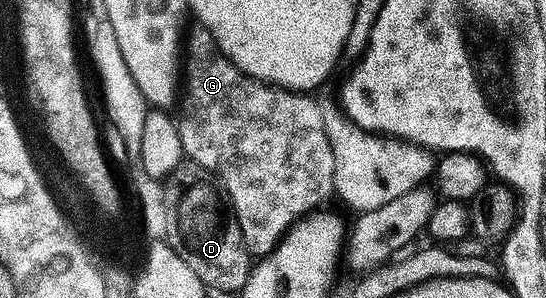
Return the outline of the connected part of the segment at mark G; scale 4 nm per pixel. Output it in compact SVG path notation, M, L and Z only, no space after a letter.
M201 24L195 25L191 34L189 31L184 46L184 70L186 103L178 122L183 155L193 165L216 176L221 189L228 195L247 250L255 259L261 260L277 248L293 226L311 212L321 211L325 207L322 205L335 197L336 156L326 131L328 119L310 99L313 97L293 90L279 90L277 86L268 86L237 70L219 52L216 40Z

